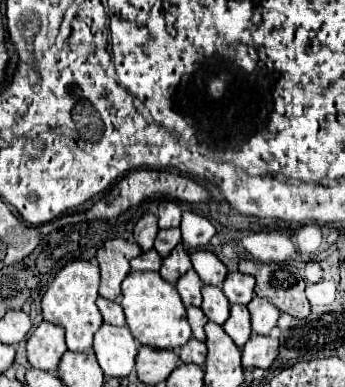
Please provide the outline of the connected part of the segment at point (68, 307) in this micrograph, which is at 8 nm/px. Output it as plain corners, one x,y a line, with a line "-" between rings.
79,259
79,261
71,261
55,275
55,279
49,283
49,287
41,299
43,319
65,329
67,347
71,351
79,351
79,353
89,351
93,345
93,335
103,323
101,313
95,305
95,301
99,297
97,287
99,287
99,267
89,261

